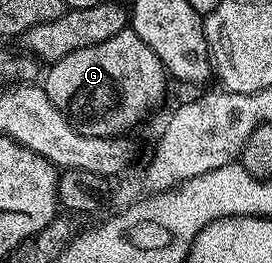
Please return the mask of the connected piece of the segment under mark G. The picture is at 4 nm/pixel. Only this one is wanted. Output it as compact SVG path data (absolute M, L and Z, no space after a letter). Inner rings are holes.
M127 27L124 31L120 31L120 35L112 35L112 39L104 39L104 43L96 43L92 47L80 47L80 51L72 51L72 55L64 55L64 59L53 62L49 66L50 69L46 73L46 81L44 80L44 88L48 99L52 99L54 106L63 113L74 126L84 135L92 135L93 137L117 137L125 134L125 129L130 129L142 117L142 112L149 107L153 101L158 101L166 93L166 81L168 82L168 74L166 68L160 63L160 59L156 55L156 51L152 51L152 47L148 47L148 43L144 43L144 39L140 39L140 35L136 35L134 30Z

